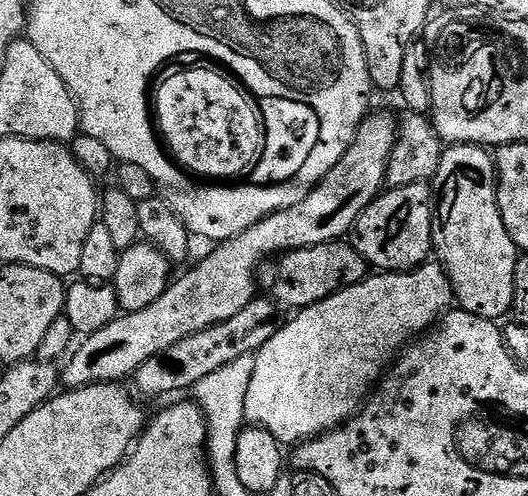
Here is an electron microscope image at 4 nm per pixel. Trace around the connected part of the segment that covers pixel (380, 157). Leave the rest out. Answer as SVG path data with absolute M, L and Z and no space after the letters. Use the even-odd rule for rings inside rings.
M376 112L364 117L360 123L360 129L356 131L354 142L342 154L338 166L326 174L316 183L310 194L302 198L294 206L286 210L278 210L270 214L264 220L260 220L250 230L238 234L232 240L226 240L215 245L216 248L205 260L200 260L185 276L180 276L171 281L168 289L161 294L157 300L150 302L146 310L138 310L121 314L116 317L110 326L98 330L98 334L87 337L83 341L84 345L67 357L68 365L62 368L62 384L65 389L85 388L91 384L115 384L127 381L142 366L142 362L150 362L154 354L162 354L162 350L170 350L174 342L182 342L182 338L190 338L190 334L198 334L200 330L213 328L238 314L241 310L250 306L250 302L257 299L256 292L256 267L263 262L267 256L271 258L279 257L286 252L296 252L299 248L309 248L319 244L329 244L331 240L340 240L351 233L357 218L367 210L372 201L381 195L385 187L384 179L386 170L390 162L390 154L394 150L396 141L396 121L395 115L391 116L388 112Z

